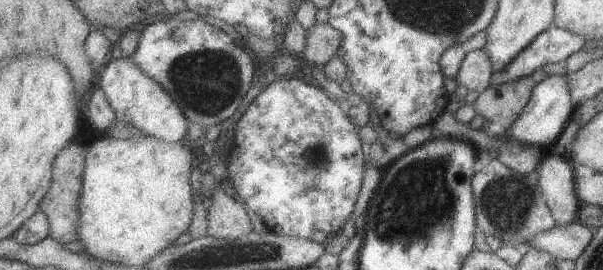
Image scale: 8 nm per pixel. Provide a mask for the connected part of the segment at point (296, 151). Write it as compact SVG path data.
M294 76L277 78L274 82L263 88L260 94L253 99L245 114L236 123L235 138L230 144L230 161L228 161L228 175L234 183L237 195L242 202L258 214L265 222L270 231L275 231L278 235L288 237L304 238L305 240L327 243L330 238L337 235L340 229L350 221L354 215L360 191L362 191L362 181L364 181L364 167L366 167L366 149L358 135L359 127L352 123L352 118L346 114L346 106L340 101L332 100L326 93L324 87L319 85L308 85L302 79Z

